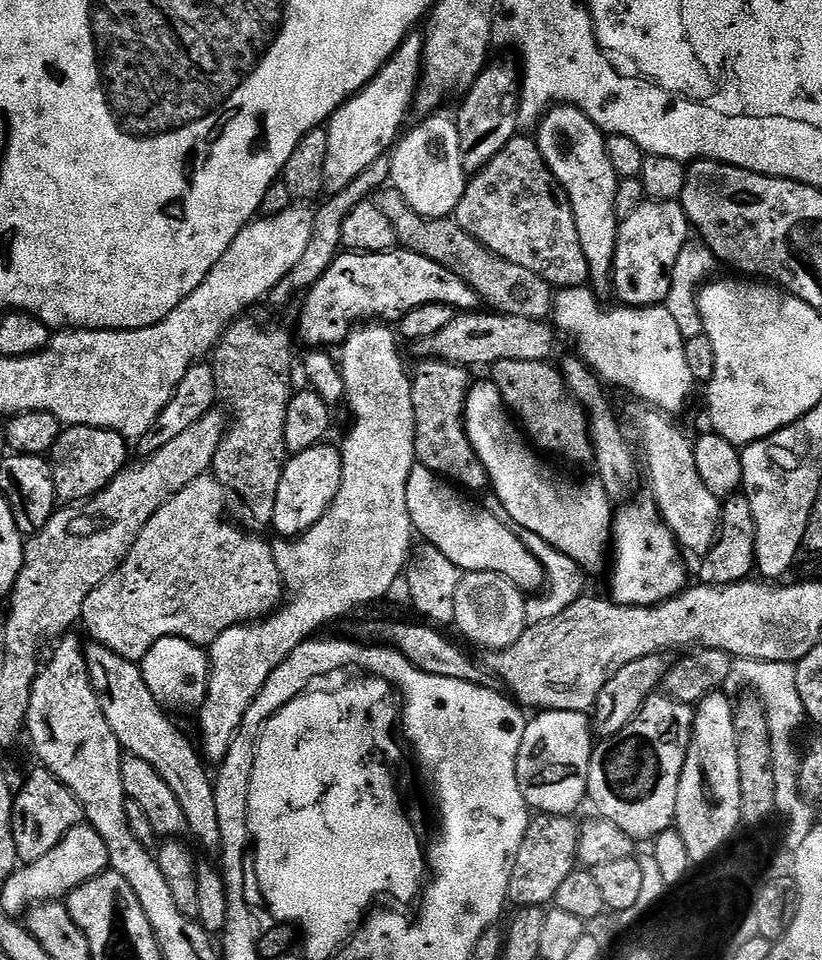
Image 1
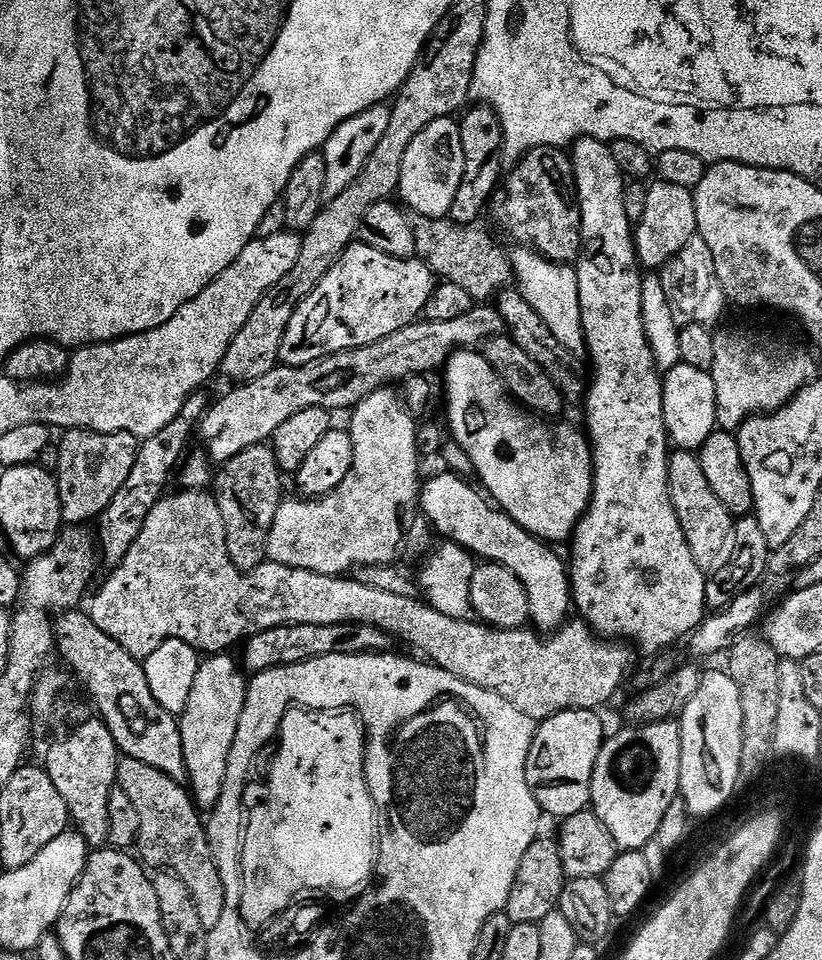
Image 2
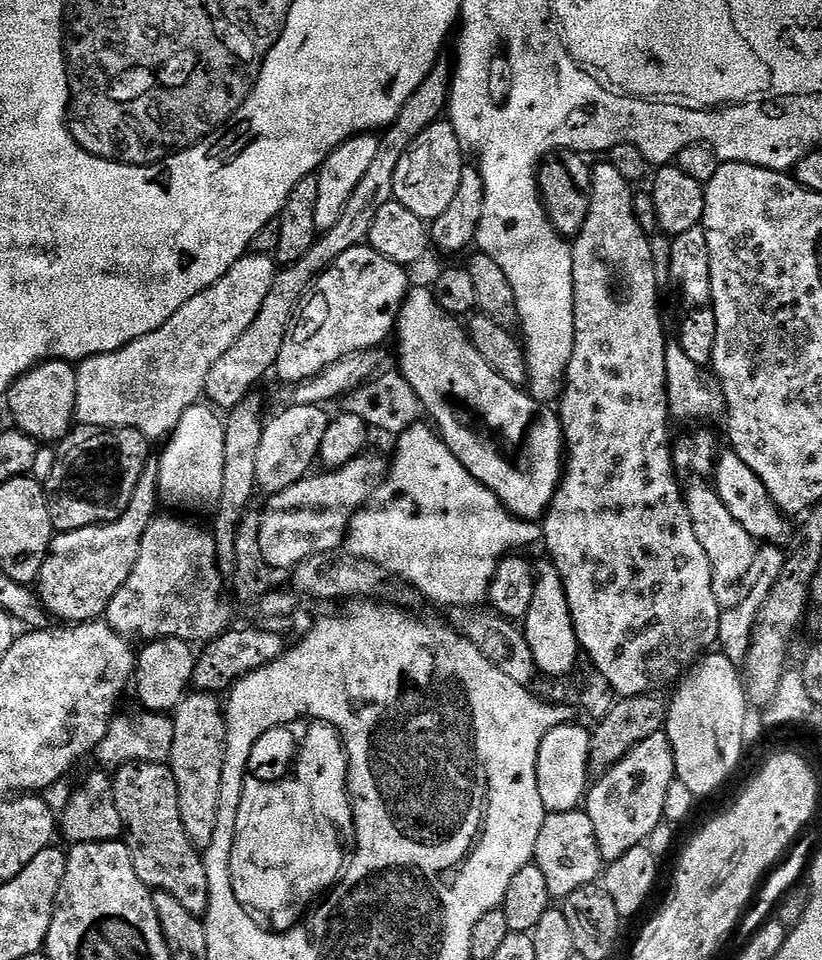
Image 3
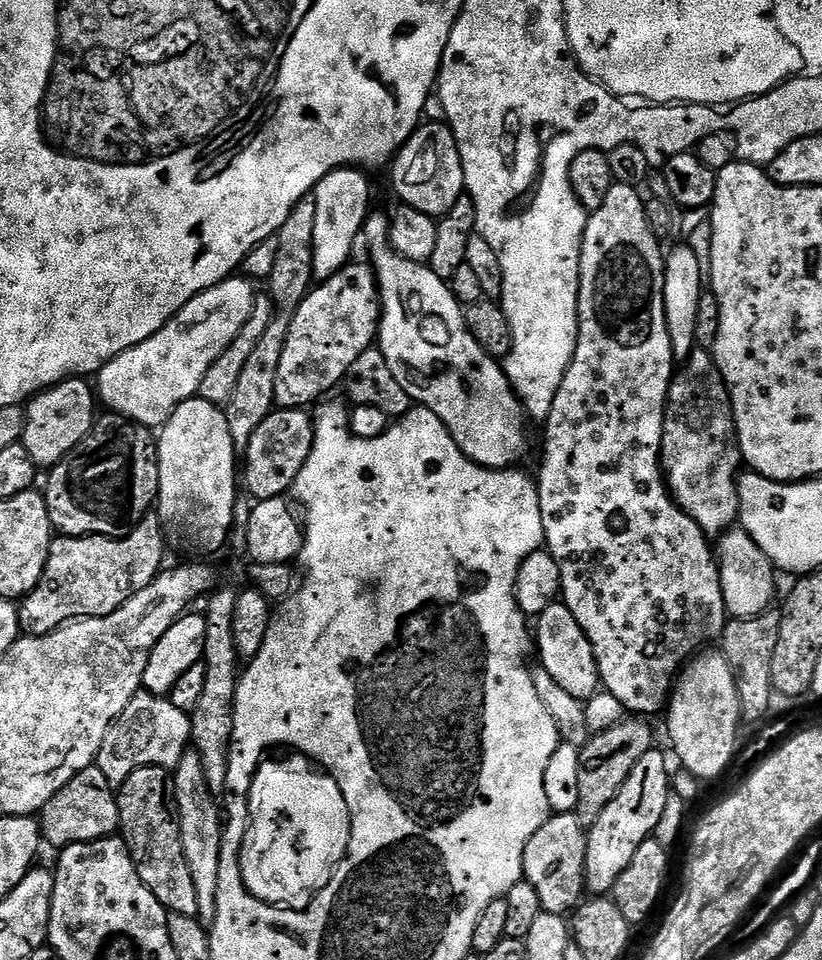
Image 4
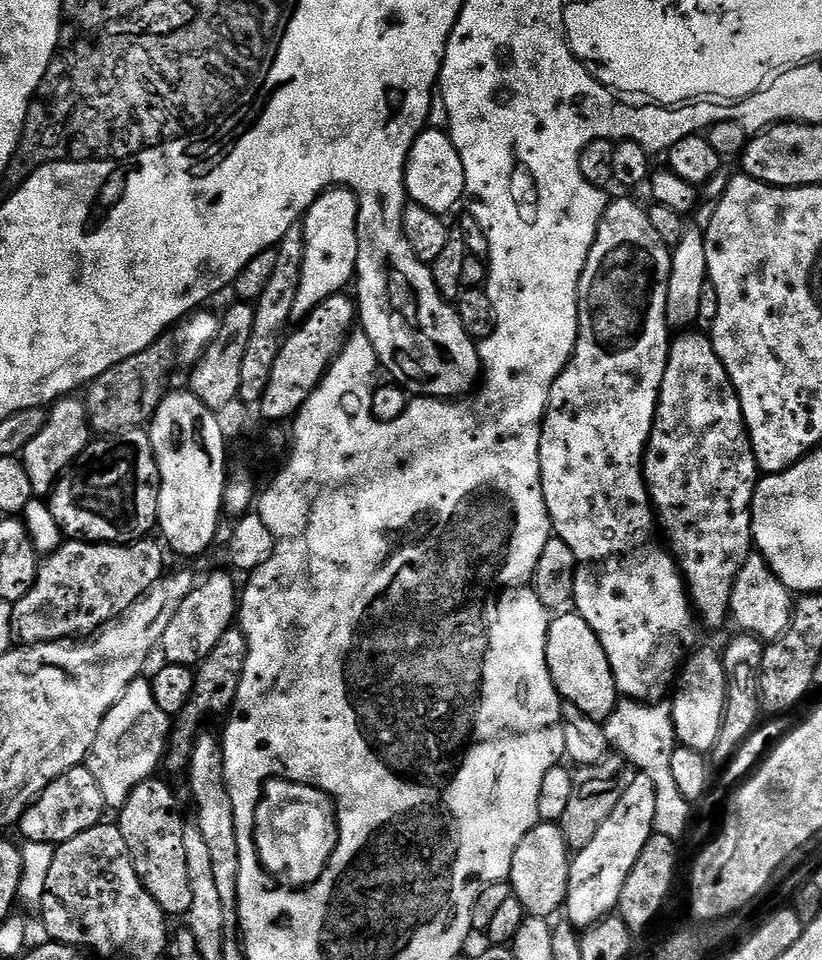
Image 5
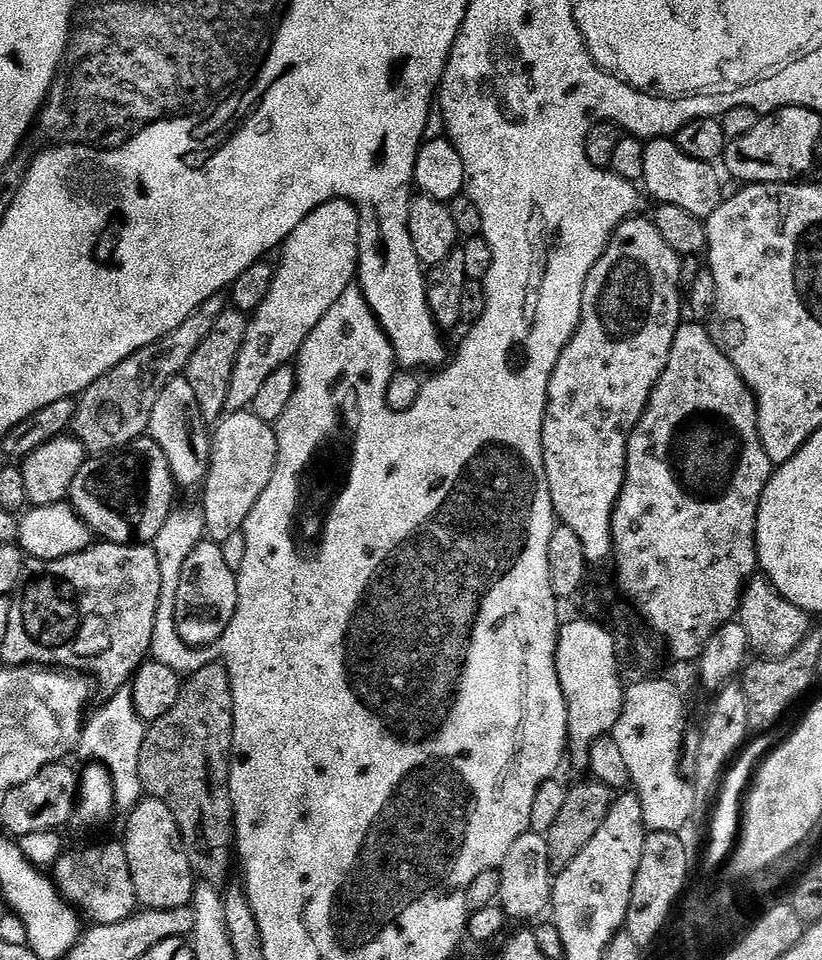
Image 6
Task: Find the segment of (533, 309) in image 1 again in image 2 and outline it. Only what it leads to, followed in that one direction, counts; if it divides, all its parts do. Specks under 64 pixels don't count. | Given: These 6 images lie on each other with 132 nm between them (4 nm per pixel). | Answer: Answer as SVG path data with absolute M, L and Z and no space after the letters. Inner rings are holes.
M411 217L414 230L415 259L430 266L432 275L441 281L462 286L474 302L488 302L513 283L512 257L488 232L476 224L455 224L453 220Z

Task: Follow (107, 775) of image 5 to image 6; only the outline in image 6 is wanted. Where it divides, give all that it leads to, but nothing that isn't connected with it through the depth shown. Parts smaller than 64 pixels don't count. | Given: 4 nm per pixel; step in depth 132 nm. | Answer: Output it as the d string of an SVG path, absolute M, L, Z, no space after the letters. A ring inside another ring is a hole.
M124 685L116 692L111 693L104 703L93 715L92 713L87 717L83 728L81 729L80 740L77 744L77 757L84 759L84 762L93 762L103 764L108 773L112 776L114 803L115 807L123 813L132 811L137 802L143 799L144 791L141 786L140 771L138 765L141 761L142 744L145 741L145 734L147 732L146 722L134 709L133 690L131 685Z

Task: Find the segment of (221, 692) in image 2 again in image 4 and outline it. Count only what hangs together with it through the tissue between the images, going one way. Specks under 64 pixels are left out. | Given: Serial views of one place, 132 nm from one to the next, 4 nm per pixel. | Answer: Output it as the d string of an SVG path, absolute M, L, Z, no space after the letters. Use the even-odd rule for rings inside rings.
M188 750L184 753L172 772L172 781L176 795L174 811L177 820L180 821L182 854L186 854L186 866L190 866L190 878L194 878L194 891L198 894L198 919L201 924L210 926L216 917L218 862L220 843L224 837L222 808L206 782L206 774L202 771L202 760L197 752Z

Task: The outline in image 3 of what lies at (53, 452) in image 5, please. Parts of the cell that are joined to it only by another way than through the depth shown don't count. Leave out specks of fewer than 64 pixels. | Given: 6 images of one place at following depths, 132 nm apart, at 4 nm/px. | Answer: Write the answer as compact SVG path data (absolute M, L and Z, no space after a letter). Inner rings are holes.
M46 360L31 368L25 376L18 377L8 387L6 403L12 415L11 423L20 431L34 438L41 445L55 445L65 439L76 420L78 378L76 368L67 360Z

